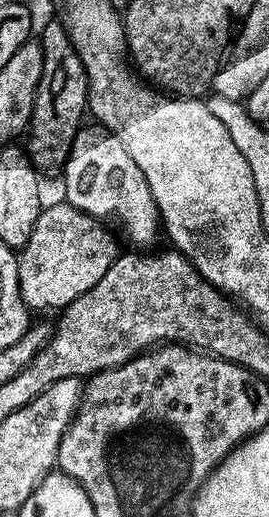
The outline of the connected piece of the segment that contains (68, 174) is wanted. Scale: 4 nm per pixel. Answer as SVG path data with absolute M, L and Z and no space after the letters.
M92 123L88 127L92 133L85 133L82 127L78 129L72 149L65 159L62 168L63 200L85 213L88 210L88 181L96 181L96 201L92 201L92 212L89 215L109 226L117 225L121 235L132 244L129 246L140 251L151 250L151 245L162 237L162 226L154 195L150 195L150 186L146 183L146 175L142 175L138 163L130 159L130 151L126 151L126 147L122 147L122 143L106 128L100 133L100 149L96 149L96 169L92 169L92 153L84 153L84 137L88 137L88 145L92 145L92 137L96 137L96 130L100 125Z

